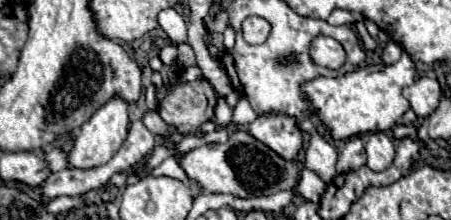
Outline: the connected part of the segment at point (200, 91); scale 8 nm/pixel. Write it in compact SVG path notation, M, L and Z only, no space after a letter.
M199 77L191 83L173 87L163 101L159 101L161 119L175 127L175 131L167 137L173 145L177 145L185 135L197 133L203 123L213 119L213 109L217 103L217 93L211 89L205 77Z

